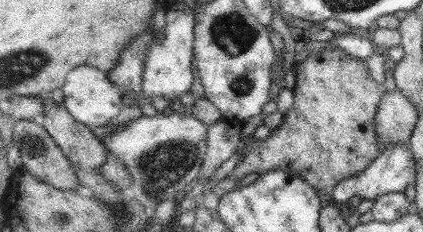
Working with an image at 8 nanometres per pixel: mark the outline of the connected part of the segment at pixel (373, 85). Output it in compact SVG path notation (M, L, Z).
M333 40L327 42L324 50L318 53L313 51L298 65L293 93L293 106L284 114L282 125L273 129L267 139L253 139L248 155L218 183L213 195L221 197L238 189L241 179L248 173L263 174L268 170L290 171L306 180L316 190L332 191L332 187L342 179L360 175L381 154L374 117L382 96L386 93L384 83L374 81L369 76L368 67L360 59L353 58L340 47L336 47Z

